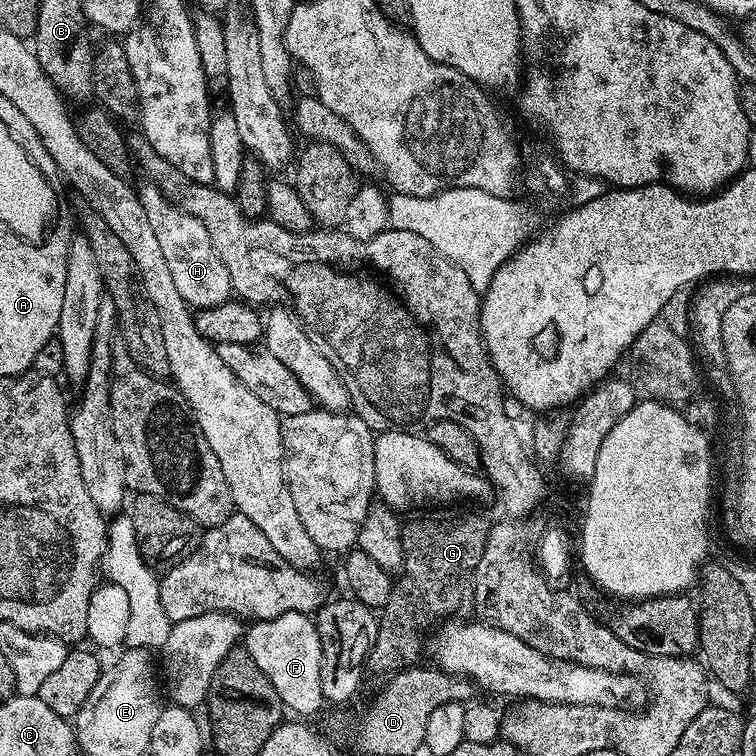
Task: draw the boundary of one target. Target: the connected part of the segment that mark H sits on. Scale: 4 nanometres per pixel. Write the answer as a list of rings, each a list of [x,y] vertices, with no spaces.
[[[146,182],[137,189],[139,201],[161,244],[169,271],[177,284],[178,294],[190,308],[199,310],[222,305],[233,295],[230,274],[220,255],[212,245],[208,230],[199,219],[184,213],[171,203],[153,182]]]

